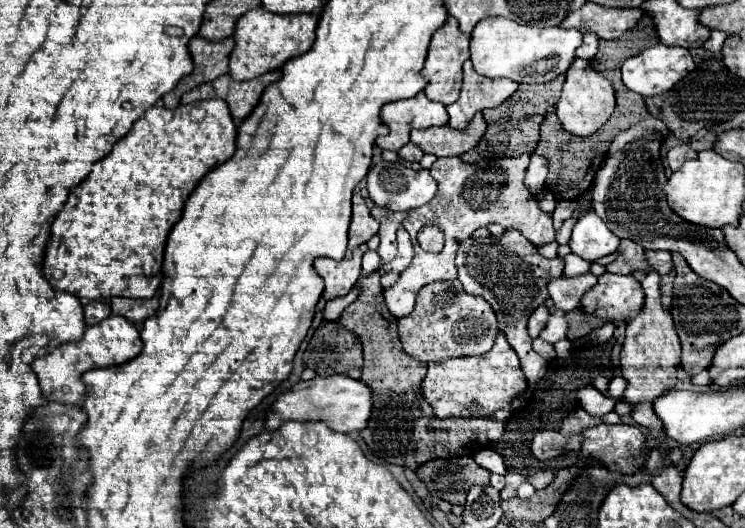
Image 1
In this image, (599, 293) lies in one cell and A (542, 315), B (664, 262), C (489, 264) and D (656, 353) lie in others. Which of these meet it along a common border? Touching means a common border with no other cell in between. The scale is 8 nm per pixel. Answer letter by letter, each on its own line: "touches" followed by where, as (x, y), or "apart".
A: apart
B: apart
C: apart
D: touches (642, 304)

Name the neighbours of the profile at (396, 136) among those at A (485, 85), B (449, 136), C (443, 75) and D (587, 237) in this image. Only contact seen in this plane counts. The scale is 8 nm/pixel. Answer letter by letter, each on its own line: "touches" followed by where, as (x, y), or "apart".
A: touches (447, 114)
B: touches (424, 128)
C: touches (433, 99)
D: apart

